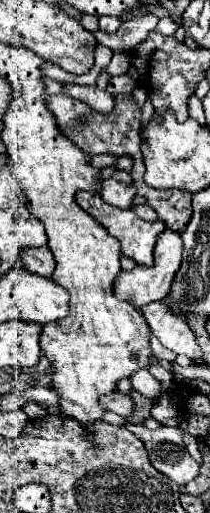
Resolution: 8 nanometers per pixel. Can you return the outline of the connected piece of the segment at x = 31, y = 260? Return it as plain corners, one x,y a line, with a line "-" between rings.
46,245
22,249
20,257
22,257
24,265
26,265
30,271
34,271
34,273
38,273
38,275
44,275
44,277
50,277
52,271
54,271
54,267
56,267
54,257
52,257
52,251
50,251

